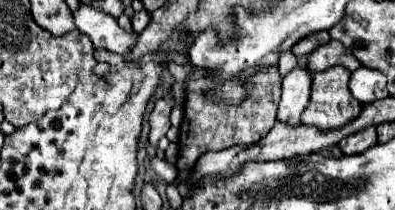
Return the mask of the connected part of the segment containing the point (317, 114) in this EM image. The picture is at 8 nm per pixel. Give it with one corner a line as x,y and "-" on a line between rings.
335,65
313,75
311,101
301,115
301,125
317,125
317,129
341,129
361,113
361,103
355,101
347,83
351,71

